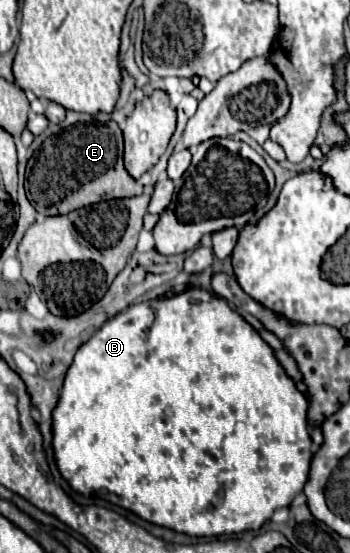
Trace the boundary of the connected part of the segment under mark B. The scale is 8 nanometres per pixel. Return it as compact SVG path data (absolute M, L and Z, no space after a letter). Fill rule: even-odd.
M190 286L174 296L156 296L142 300L110 318L94 336L84 342L66 374L60 402L54 410L54 454L62 476L70 486L84 496L100 496L108 502L132 510L140 518L184 532L188 536L220 536L236 534L244 530L258 530L278 508L290 506L290 502L302 492L310 462L312 462L312 438L308 432L308 400L296 388L294 380L280 366L274 350L262 340L262 336L232 308L224 298L214 296L202 286Z

